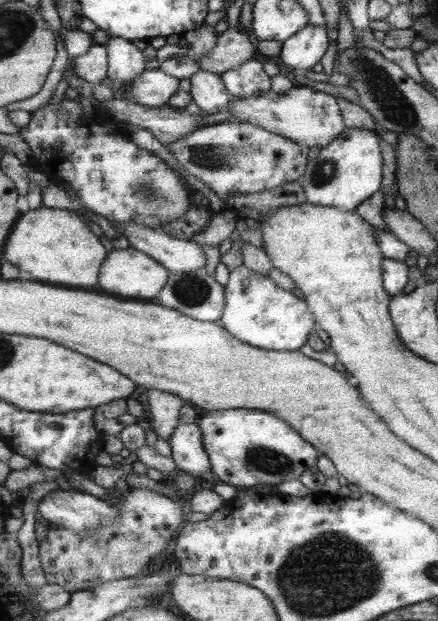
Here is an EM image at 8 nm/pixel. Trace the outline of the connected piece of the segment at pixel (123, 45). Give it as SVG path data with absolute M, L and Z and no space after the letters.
M113 37L104 45L107 51L107 77L115 84L135 82L145 72L146 58L132 41Z

